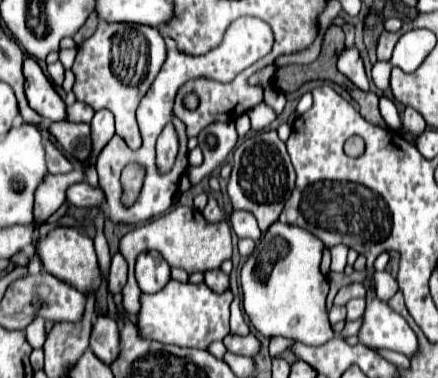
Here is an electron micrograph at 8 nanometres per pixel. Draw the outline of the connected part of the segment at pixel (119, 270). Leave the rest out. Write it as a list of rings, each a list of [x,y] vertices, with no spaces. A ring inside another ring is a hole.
[[[117,252],[111,260],[111,268],[109,268],[109,278],[107,278],[107,292],[111,292],[113,296],[121,294],[121,288],[125,286],[127,280],[127,262],[125,258]]]

